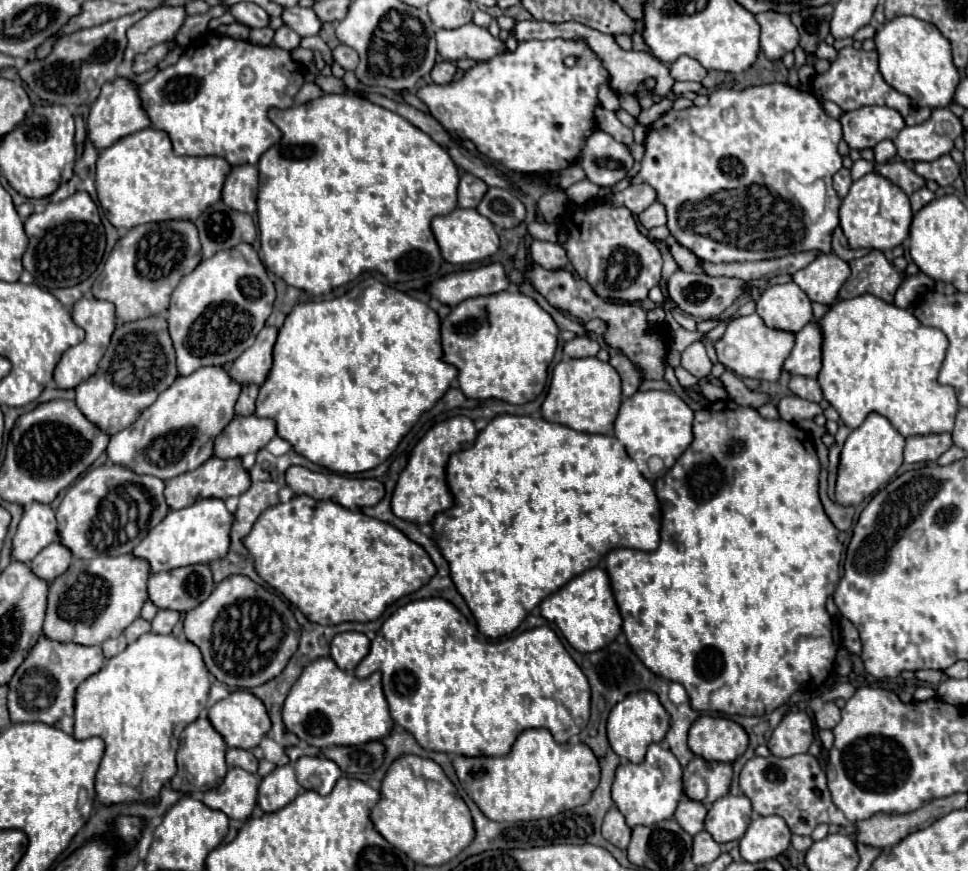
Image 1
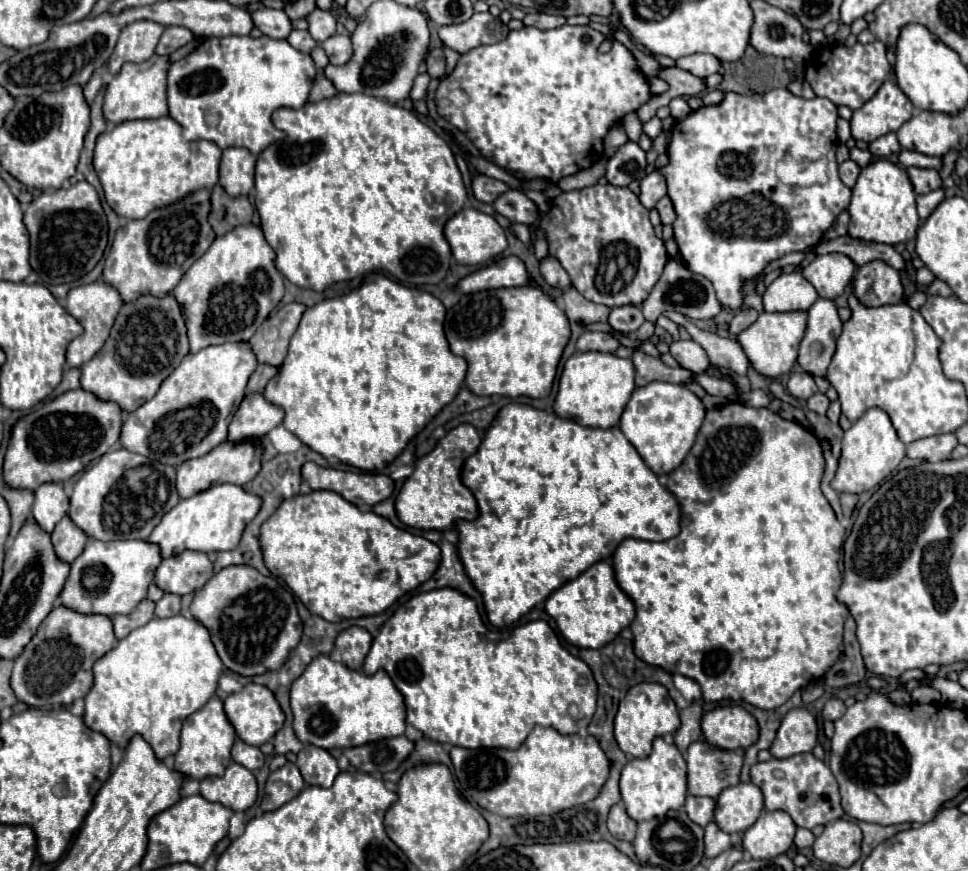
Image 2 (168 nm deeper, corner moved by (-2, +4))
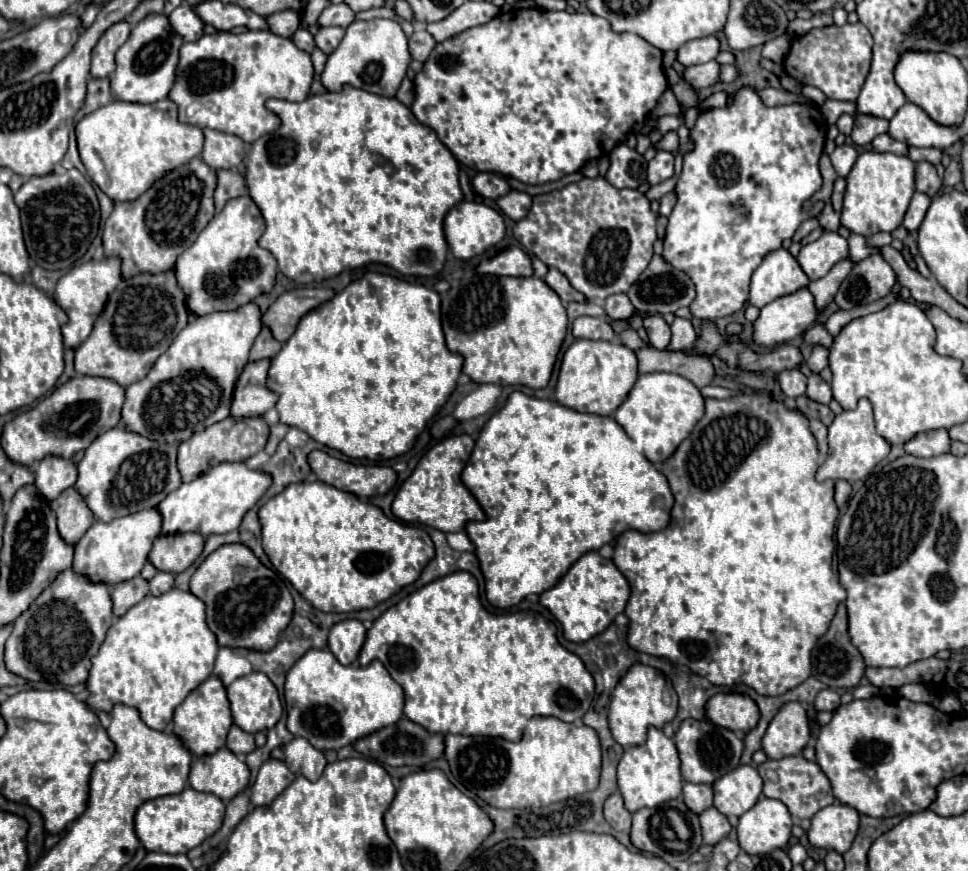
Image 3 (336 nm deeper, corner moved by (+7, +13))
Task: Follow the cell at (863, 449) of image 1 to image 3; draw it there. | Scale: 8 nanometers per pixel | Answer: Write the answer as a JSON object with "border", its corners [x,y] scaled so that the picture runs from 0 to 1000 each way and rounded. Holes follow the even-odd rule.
{"border":[[[890,457],[886,462],[884,471],[870,473],[868,478],[862,480],[860,489],[855,491],[855,510],[857,510],[855,526],[843,542],[845,553],[849,553],[849,551],[866,551],[866,549],[874,551],[874,553],[890,551],[919,519],[919,510],[905,496],[905,487],[903,487],[903,478],[901,478],[901,464],[899,464],[897,457]]]}

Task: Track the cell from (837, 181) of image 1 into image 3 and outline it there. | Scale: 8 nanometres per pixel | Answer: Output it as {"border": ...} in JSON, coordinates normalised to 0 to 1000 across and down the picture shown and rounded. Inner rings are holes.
{"border":[[[872,165],[872,168],[866,168],[860,177],[857,177],[857,184],[860,184],[860,191],[862,191],[862,195],[864,195],[864,200],[868,202],[868,204],[874,204],[876,202],[876,197],[880,195],[880,191],[882,191],[882,186],[884,186],[884,172],[880,170],[880,168],[876,168],[876,165]]]}

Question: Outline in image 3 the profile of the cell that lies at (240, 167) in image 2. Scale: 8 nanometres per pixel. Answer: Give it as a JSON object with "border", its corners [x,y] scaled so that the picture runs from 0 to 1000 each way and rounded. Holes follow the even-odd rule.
{"border":[[[211,149],[211,172],[209,184],[221,195],[242,195],[252,184],[252,163],[246,156],[225,152],[225,149]]]}

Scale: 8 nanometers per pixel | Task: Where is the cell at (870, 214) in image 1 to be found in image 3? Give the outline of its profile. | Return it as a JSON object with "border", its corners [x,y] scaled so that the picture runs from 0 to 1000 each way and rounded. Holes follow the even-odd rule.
{"border":[[[890,175],[874,204],[872,239],[868,255],[882,269],[899,273],[907,266],[926,264],[938,241],[940,227],[944,223],[944,186],[936,179],[926,179],[919,175]]]}

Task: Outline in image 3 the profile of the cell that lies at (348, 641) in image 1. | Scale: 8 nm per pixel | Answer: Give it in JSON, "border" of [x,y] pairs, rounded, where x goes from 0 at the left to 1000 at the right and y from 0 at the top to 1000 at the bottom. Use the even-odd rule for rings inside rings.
{"border":[[[353,712],[341,721],[338,742],[351,762],[364,762],[376,739],[378,721],[372,712]]]}

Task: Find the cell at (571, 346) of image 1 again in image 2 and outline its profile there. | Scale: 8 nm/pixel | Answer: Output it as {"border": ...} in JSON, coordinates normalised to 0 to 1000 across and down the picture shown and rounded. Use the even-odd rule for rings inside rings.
{"border":[[[604,380],[596,392],[598,403],[627,403],[627,405],[633,405],[639,398],[642,398],[639,389],[635,389],[629,382],[619,382],[619,380]]]}

